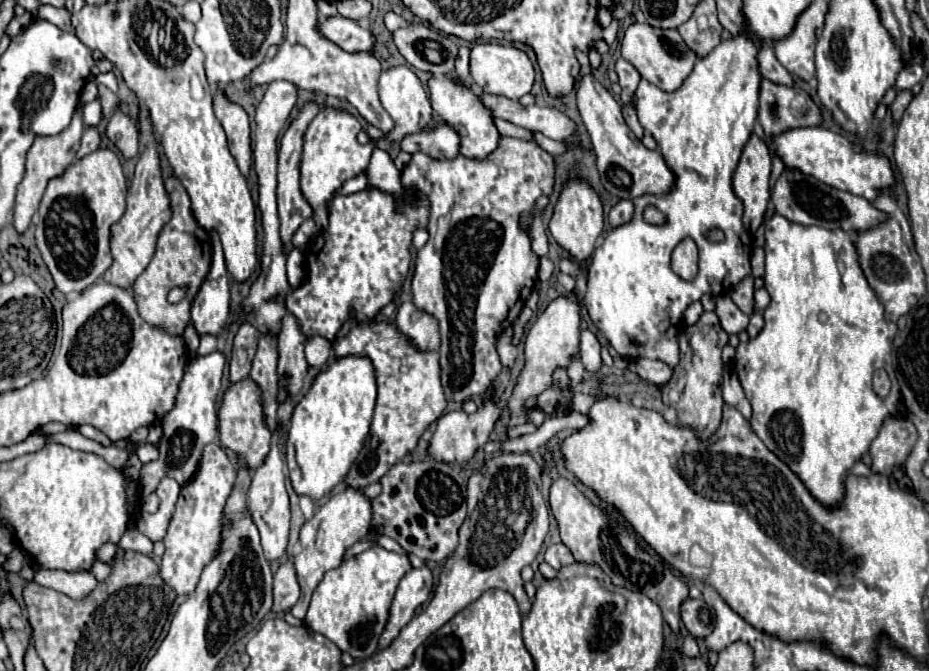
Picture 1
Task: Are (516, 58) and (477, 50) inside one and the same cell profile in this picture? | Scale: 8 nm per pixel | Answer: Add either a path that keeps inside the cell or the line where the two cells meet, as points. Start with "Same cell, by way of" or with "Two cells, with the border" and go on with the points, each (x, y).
Same cell, by way of (496, 52)

